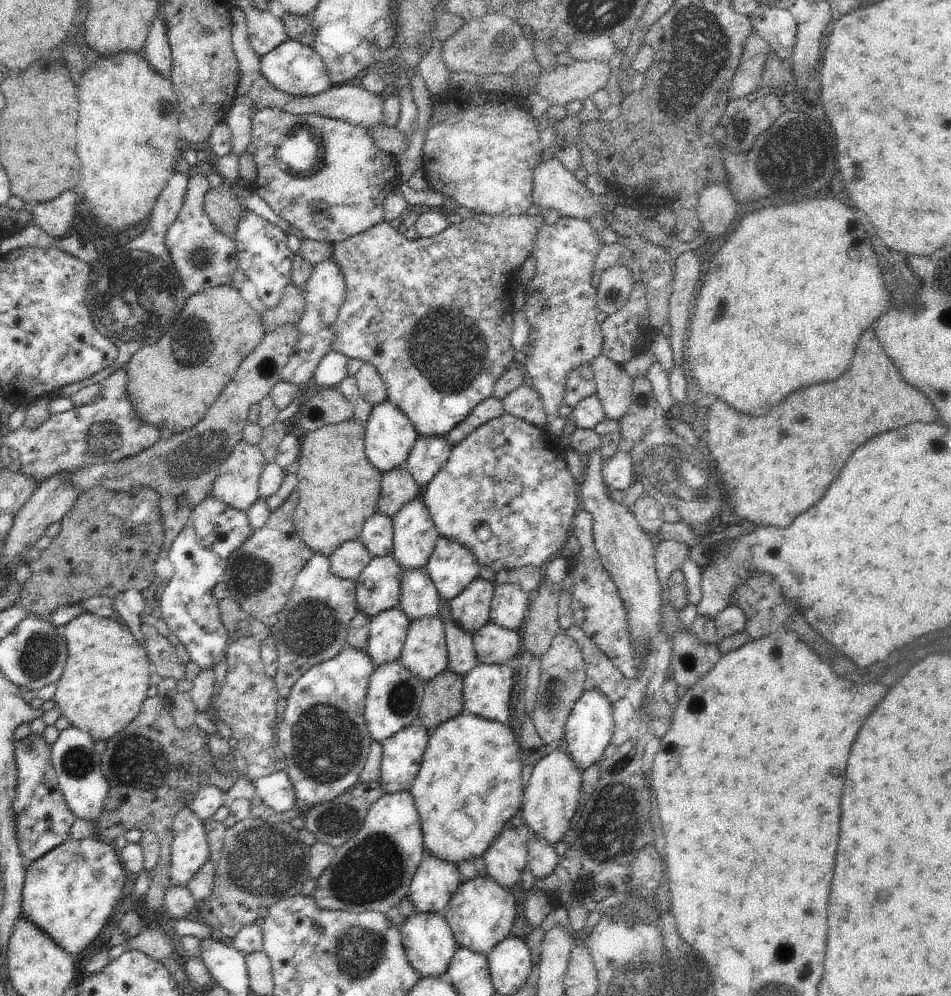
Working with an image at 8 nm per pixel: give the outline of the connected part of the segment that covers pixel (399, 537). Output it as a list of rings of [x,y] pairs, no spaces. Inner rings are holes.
[[[414,499],[393,516],[393,557],[404,571],[421,569],[434,550],[439,534],[427,506]]]

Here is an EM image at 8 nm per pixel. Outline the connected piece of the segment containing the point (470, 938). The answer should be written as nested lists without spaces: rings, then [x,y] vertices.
[[[478,877],[460,883],[444,915],[458,949],[470,949],[488,956],[495,946],[510,936],[516,918],[516,900],[512,892],[497,885],[490,877]]]

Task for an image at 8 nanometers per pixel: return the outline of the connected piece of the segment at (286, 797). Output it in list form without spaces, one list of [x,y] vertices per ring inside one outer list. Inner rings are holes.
[[[274,771],[253,782],[256,796],[272,810],[286,812],[295,806],[295,790],[286,771]]]

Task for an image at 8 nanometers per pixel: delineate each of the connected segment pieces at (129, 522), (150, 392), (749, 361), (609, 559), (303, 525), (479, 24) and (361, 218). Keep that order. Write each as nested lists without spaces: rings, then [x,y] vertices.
[[[135,486],[127,491],[109,491],[106,487],[94,487],[82,493],[76,504],[60,521],[61,530],[38,559],[28,564],[30,578],[19,590],[13,606],[25,607],[30,615],[50,622],[51,614],[58,606],[70,606],[84,602],[93,596],[116,598],[132,588],[144,590],[157,578],[154,563],[159,558],[164,537],[164,519],[159,505],[157,490],[147,486]]]
[[[230,284],[210,287],[188,297],[178,316],[178,322],[164,334],[160,342],[136,352],[126,368],[128,382],[125,393],[136,416],[143,423],[159,429],[166,426],[174,434],[194,428],[219,399],[242,361],[262,342],[265,333],[260,314]]]
[[[822,198],[806,200],[806,202],[798,202],[798,204],[776,206],[776,208],[768,206],[768,208],[762,208],[758,212],[752,212],[746,216],[741,213],[733,230],[728,242],[709,262],[709,269],[703,272],[706,282],[693,303],[692,319],[686,340],[685,366],[691,382],[698,383],[705,393],[710,394],[710,397],[724,399],[734,410],[760,417],[770,410],[770,406],[780,404],[794,390],[808,388],[812,384],[820,384],[820,382],[838,380],[850,368],[860,336],[864,334],[864,331],[876,325],[879,318],[885,315],[891,306],[892,298],[881,275],[877,250],[870,241],[871,230],[854,207],[848,208],[836,200],[822,200]]]
[[[600,450],[589,456],[588,468],[583,482],[579,485],[580,508],[586,509],[593,518],[593,537],[597,553],[600,554],[603,567],[619,590],[627,612],[627,630],[633,653],[637,659],[652,658],[654,636],[658,632],[667,632],[670,624],[663,616],[663,588],[656,578],[655,546],[646,536],[643,528],[636,522],[630,508],[616,502],[608,496],[608,486],[603,479],[605,461]]]
[[[354,419],[337,425],[326,425],[302,439],[299,459],[297,502],[292,522],[296,532],[314,554],[329,557],[346,541],[358,541],[364,523],[377,511],[383,474],[366,458],[365,426]]]
[[[492,13],[474,18],[462,25],[451,37],[444,40],[442,56],[452,73],[456,70],[474,72],[476,76],[512,75],[527,60],[538,58],[537,47],[530,43],[517,21],[503,13]]]
[[[263,108],[254,114],[251,128],[251,149],[256,163],[256,179],[253,181],[251,189],[265,200],[275,212],[277,217],[287,218],[292,226],[300,229],[306,239],[316,239],[331,241],[344,241],[347,238],[355,237],[357,234],[367,230],[372,230],[374,225],[380,224],[385,220],[385,200],[386,197],[402,185],[400,183],[400,172],[398,157],[382,151],[374,143],[371,134],[362,125],[355,125],[344,119],[335,119],[308,113],[305,115],[295,115],[281,111],[279,108]]]

